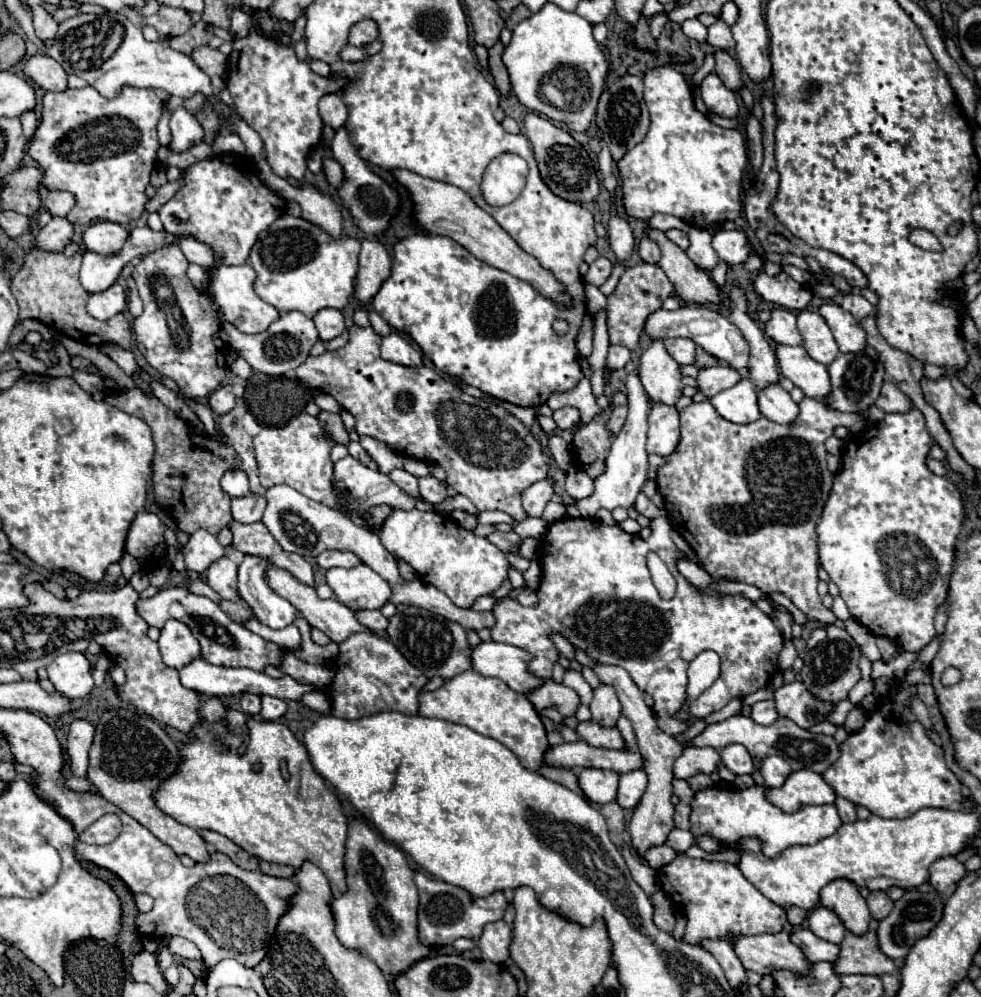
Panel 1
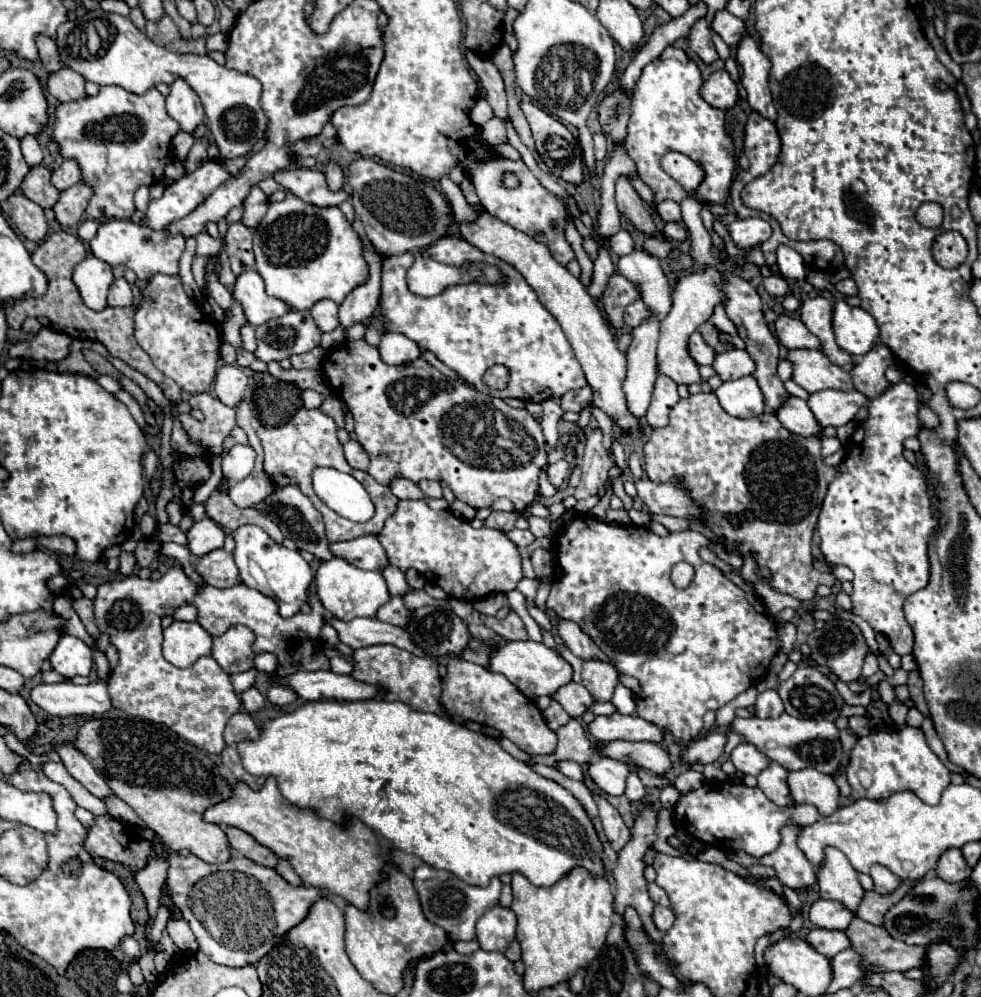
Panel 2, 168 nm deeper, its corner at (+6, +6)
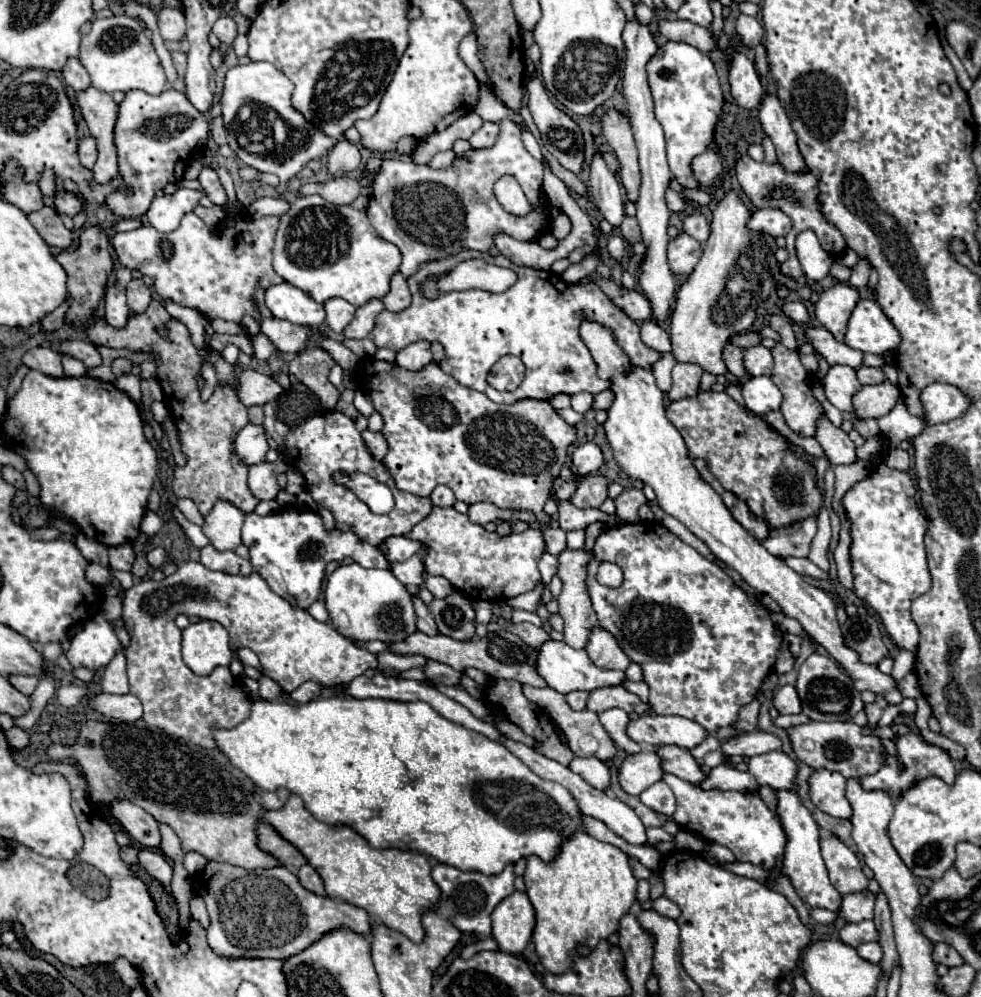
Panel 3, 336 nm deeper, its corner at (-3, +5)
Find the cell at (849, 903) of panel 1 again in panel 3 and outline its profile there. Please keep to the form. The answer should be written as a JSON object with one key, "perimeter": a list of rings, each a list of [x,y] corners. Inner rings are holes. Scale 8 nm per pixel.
{"perimeter":[[[838,838],[822,840],[822,856],[830,882],[840,894],[856,894],[868,888],[868,878],[862,872],[860,858],[844,842]]]}

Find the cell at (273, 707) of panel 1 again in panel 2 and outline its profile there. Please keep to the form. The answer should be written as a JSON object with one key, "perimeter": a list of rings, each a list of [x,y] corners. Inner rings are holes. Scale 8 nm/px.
{"perimeter":[[[273,685],[269,689],[267,697],[275,705],[287,705],[287,703],[293,703],[297,699],[297,693],[291,687],[287,687],[287,685]]]}

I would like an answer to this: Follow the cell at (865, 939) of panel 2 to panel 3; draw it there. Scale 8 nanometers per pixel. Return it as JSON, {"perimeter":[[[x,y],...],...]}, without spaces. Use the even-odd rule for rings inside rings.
{"perimeter":[[[934,944],[932,958],[934,958],[936,964],[944,964],[944,966],[948,966],[948,968],[964,964],[962,956],[960,956],[960,954],[950,946],[950,944]]]}

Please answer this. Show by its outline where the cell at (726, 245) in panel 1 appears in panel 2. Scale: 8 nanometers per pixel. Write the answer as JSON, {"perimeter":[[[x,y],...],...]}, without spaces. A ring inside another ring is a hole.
{"perimeter":[[[747,217],[747,219],[735,219],[729,225],[729,235],[739,247],[753,247],[771,237],[773,229],[769,221],[761,217]]]}

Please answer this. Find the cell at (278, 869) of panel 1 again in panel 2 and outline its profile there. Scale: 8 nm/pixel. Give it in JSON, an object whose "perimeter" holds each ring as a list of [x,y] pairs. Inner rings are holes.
{"perimeter":[[[281,859],[279,863],[277,863],[277,873],[287,881],[287,883],[291,883],[291,885],[301,885],[303,881],[301,881],[301,877],[295,873],[295,869],[291,867],[291,863],[289,861],[285,861],[285,859]]]}

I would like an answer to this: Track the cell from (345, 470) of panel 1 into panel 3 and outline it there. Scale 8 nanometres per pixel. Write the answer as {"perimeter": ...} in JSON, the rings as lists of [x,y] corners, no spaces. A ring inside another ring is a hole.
{"perimeter":[[[364,430],[364,432],[362,432],[362,440],[366,442],[366,448],[370,450],[370,454],[372,454],[372,458],[374,458],[374,460],[378,460],[378,462],[380,462],[380,460],[386,456],[388,444],[386,444],[386,440],[382,438],[382,434],[380,434],[380,432]]]}

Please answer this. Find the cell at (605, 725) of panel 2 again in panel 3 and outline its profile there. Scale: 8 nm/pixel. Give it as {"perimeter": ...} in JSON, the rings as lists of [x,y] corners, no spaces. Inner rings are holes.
{"perimeter":[[[642,714],[638,720],[630,720],[626,726],[626,734],[638,744],[648,746],[674,744],[686,750],[694,748],[708,736],[706,730],[694,720],[682,716],[656,716],[656,714]]]}

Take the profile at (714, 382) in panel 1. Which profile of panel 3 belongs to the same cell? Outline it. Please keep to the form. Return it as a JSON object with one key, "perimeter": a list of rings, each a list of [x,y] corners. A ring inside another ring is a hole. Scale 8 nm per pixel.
{"perimeter":[[[764,346],[746,348],[742,352],[742,366],[746,376],[770,376],[772,374],[772,354]]]}

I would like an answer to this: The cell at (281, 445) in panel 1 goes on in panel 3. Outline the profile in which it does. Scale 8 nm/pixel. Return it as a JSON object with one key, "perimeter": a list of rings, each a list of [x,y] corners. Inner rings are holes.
{"perimeter":[[[330,410],[330,412],[324,412],[324,414],[312,416],[306,422],[302,422],[300,426],[296,426],[294,430],[290,430],[284,436],[284,442],[282,442],[282,454],[286,456],[286,462],[304,476],[304,484],[306,484],[310,496],[322,508],[328,508],[334,514],[338,530],[354,530],[358,540],[368,542],[372,546],[380,546],[382,540],[388,538],[388,536],[404,536],[404,534],[408,534],[412,530],[412,526],[418,524],[422,518],[426,518],[428,512],[432,510],[430,498],[406,494],[406,492],[396,488],[390,472],[384,468],[382,462],[376,462],[368,454],[368,450],[366,450],[366,446],[364,446],[364,442],[360,438],[360,432],[356,430],[354,422],[350,418],[346,418],[342,412]],[[336,470],[364,472],[364,474],[376,478],[378,482],[386,484],[392,490],[394,502],[396,502],[392,512],[384,514],[384,516],[372,514],[368,510],[368,506],[362,504],[350,490],[340,488],[330,480],[332,472],[336,472]]]}

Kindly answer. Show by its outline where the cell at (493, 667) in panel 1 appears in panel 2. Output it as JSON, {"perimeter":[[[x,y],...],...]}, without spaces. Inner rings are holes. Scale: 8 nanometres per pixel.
{"perimeter":[[[531,639],[499,645],[497,653],[493,653],[493,665],[489,665],[489,671],[503,673],[505,677],[509,677],[509,681],[513,681],[513,685],[517,685],[517,689],[521,689],[521,693],[525,693],[525,697],[529,699],[541,695],[551,697],[557,689],[571,683],[573,679],[573,667],[569,665],[569,661],[565,661],[555,649],[549,649],[545,643],[537,643]]]}

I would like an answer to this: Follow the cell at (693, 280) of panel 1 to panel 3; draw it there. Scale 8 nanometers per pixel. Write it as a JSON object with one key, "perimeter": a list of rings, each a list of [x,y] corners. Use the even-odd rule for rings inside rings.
{"perimeter":[[[610,110],[602,120],[602,130],[604,136],[608,138],[608,144],[612,146],[612,152],[620,162],[618,176],[624,184],[626,200],[636,202],[640,190],[640,166],[638,166],[638,154],[636,154],[636,144],[630,124],[620,112]]]}

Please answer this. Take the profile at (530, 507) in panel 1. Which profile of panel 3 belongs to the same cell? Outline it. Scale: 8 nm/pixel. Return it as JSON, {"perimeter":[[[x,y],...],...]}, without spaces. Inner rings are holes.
{"perimeter":[[[594,442],[580,444],[576,452],[572,454],[572,470],[580,476],[586,476],[590,472],[596,472],[602,464],[602,452]]]}

